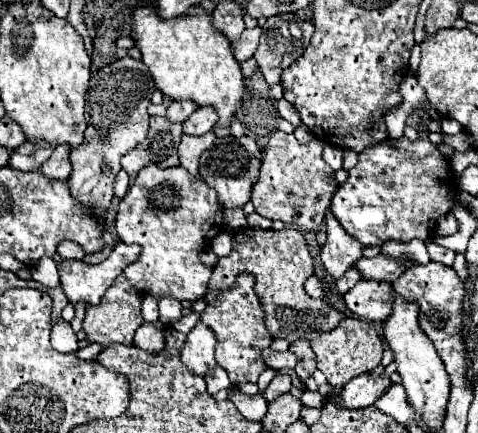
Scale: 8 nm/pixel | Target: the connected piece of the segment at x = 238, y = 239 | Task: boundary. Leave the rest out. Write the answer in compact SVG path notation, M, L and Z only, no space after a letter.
M243 228L233 236L233 250L229 256L219 258L217 266L213 268L211 274L211 282L205 294L205 302L215 302L215 298L231 288L237 282L237 276L241 274L251 274L255 278L255 294L261 300L261 308L265 310L265 328L273 338L285 338L289 342L295 342L297 338L301 340L311 340L327 330L333 330L341 318L345 318L345 314L337 312L333 306L329 306L323 300L313 300L307 292L305 292L305 280L313 274L313 258L307 250L307 242L303 238L303 234L295 228L283 228L283 230L256 230L253 228Z

